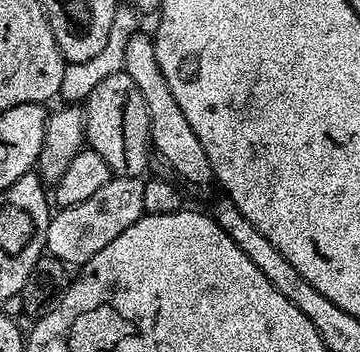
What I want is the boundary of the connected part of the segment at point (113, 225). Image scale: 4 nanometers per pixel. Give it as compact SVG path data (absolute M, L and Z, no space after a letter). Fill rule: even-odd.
M113 176L106 185L96 189L96 192L80 205L57 210L51 216L46 234L47 252L74 267L88 262L100 249L104 249L109 241L118 237L144 214L143 185L142 179Z

